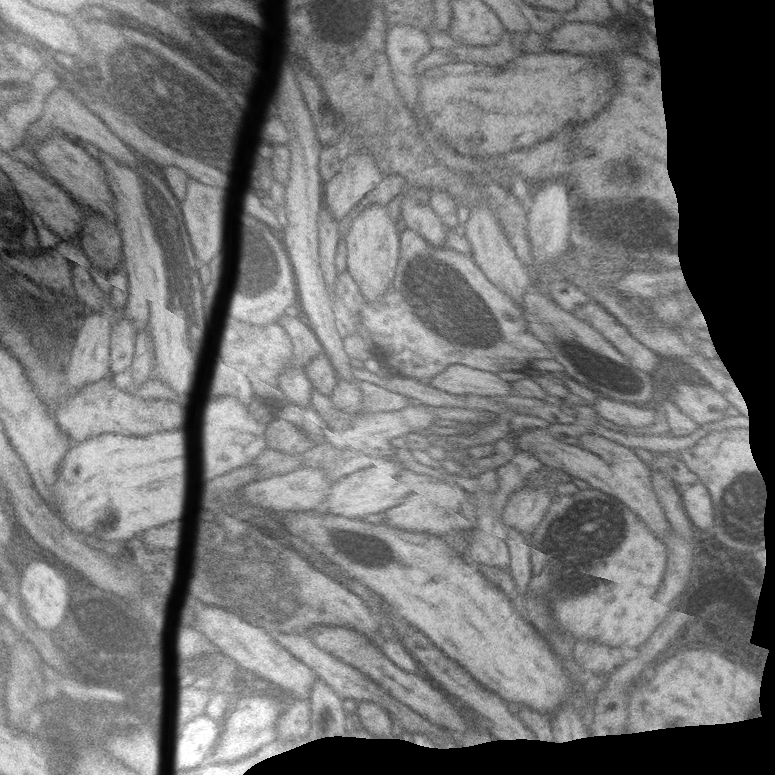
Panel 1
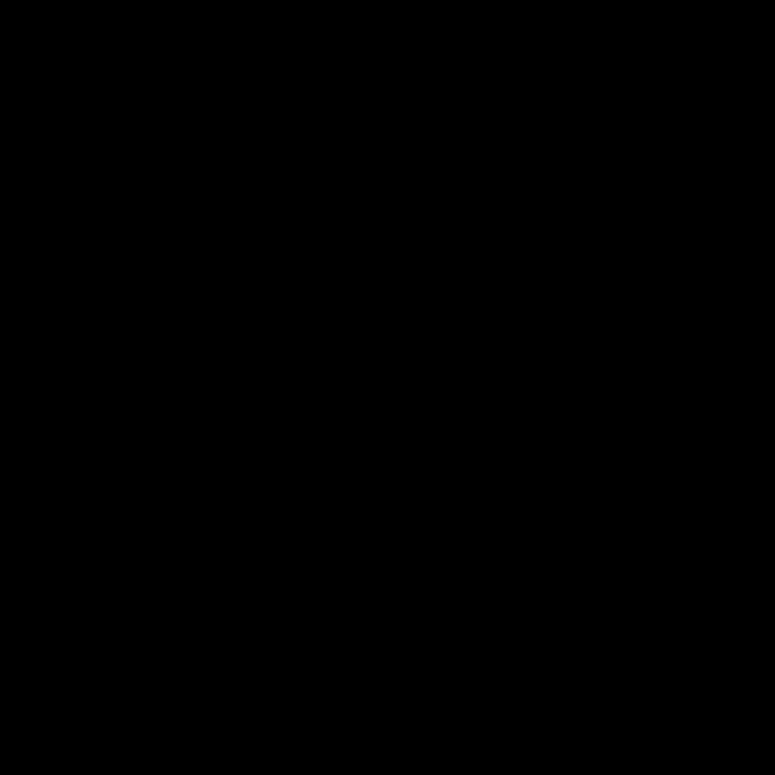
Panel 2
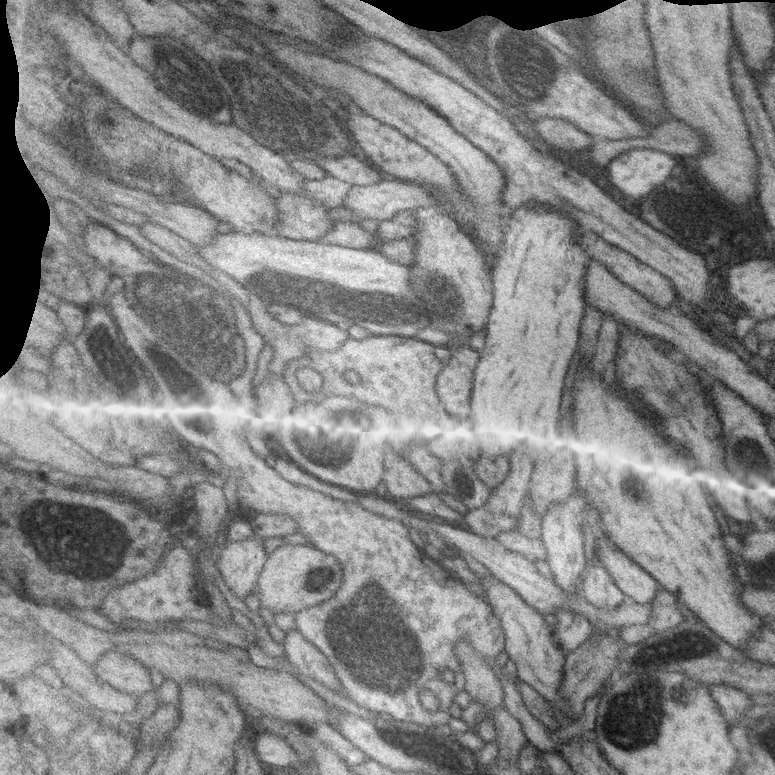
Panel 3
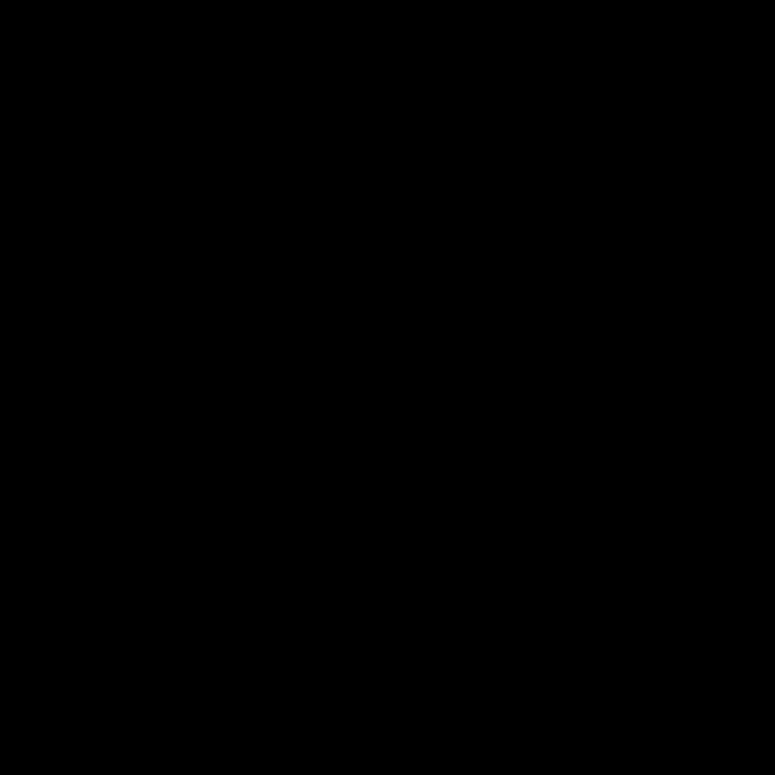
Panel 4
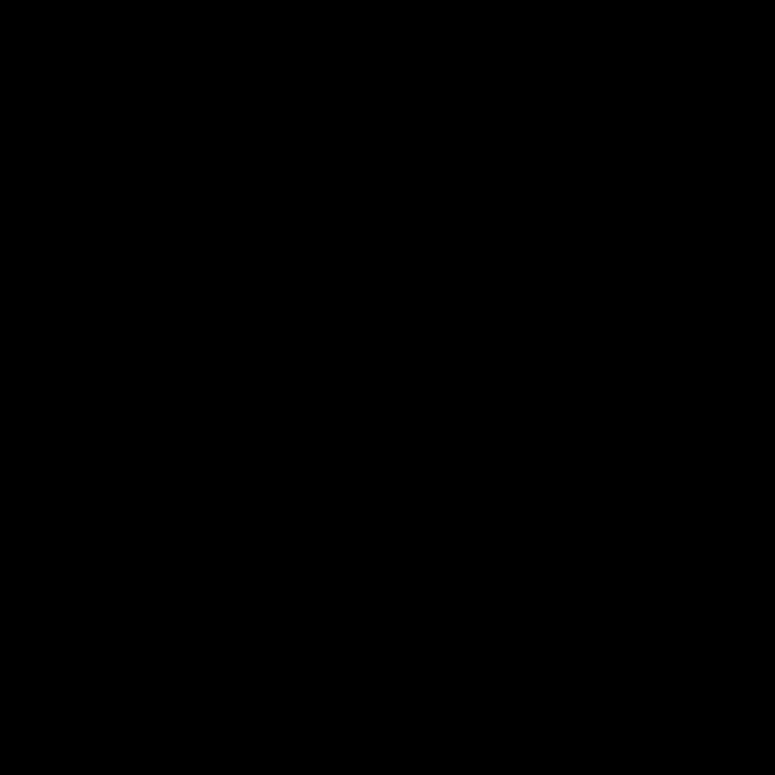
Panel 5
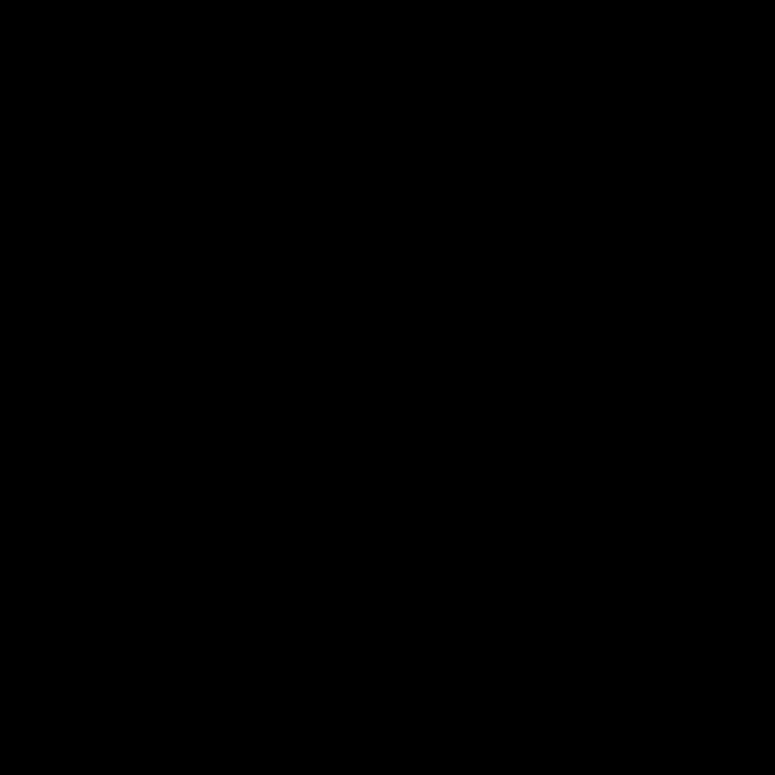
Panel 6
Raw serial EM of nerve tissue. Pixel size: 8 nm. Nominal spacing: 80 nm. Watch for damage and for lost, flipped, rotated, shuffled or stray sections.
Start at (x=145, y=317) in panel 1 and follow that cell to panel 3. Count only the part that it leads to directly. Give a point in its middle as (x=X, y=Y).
(x=348, y=234)

